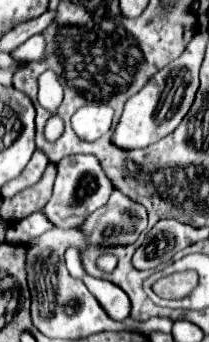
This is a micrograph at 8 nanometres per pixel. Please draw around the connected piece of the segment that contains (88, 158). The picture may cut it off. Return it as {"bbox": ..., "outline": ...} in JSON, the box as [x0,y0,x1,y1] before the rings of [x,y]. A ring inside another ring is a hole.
{"bbox":[43,154,113,230],"outline":[[[71,154],[65,156],[59,164],[59,174],[55,180],[55,188],[53,188],[53,196],[49,198],[49,202],[43,208],[43,214],[49,218],[49,222],[53,222],[53,226],[69,230],[69,228],[79,228],[83,224],[83,220],[87,220],[87,216],[91,212],[95,212],[97,208],[105,206],[113,186],[107,180],[105,172],[101,170],[101,164],[95,156],[91,154]]]}

